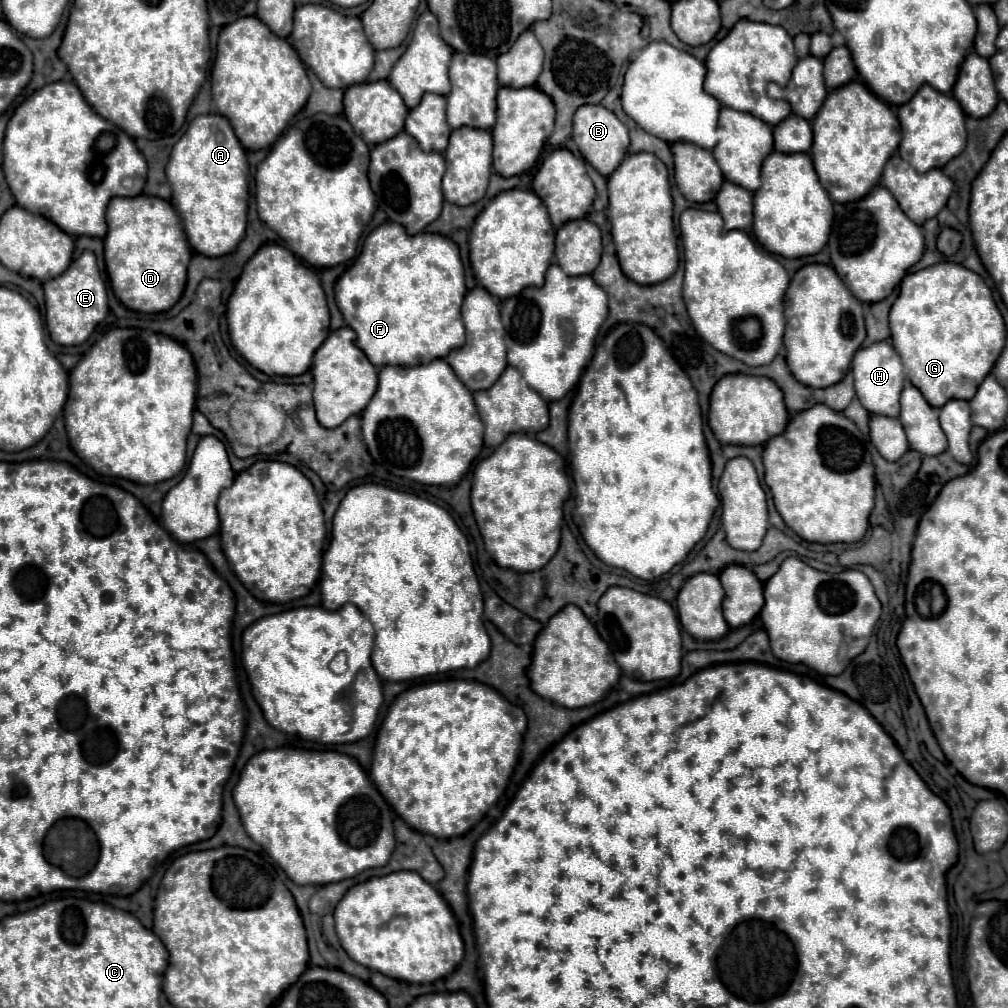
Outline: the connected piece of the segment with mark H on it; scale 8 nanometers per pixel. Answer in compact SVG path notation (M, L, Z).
M888 340L876 342L868 348L860 348L852 360L854 388L862 406L870 412L870 416L898 416L900 414L900 392L904 388L904 366L900 356L892 348Z

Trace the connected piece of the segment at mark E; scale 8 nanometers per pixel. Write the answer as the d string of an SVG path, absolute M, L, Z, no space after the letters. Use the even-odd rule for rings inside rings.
M84 252L62 276L44 282L44 298L50 338L62 346L76 346L86 342L94 328L108 316L107 288L98 272L96 256L92 252Z

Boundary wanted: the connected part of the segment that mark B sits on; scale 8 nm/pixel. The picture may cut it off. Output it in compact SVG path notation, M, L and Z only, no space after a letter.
M586 104L578 108L578 112L574 114L572 140L578 146L580 154L606 178L610 176L610 172L614 172L614 168L618 168L628 152L628 128L616 118L614 112L610 112L602 104Z

